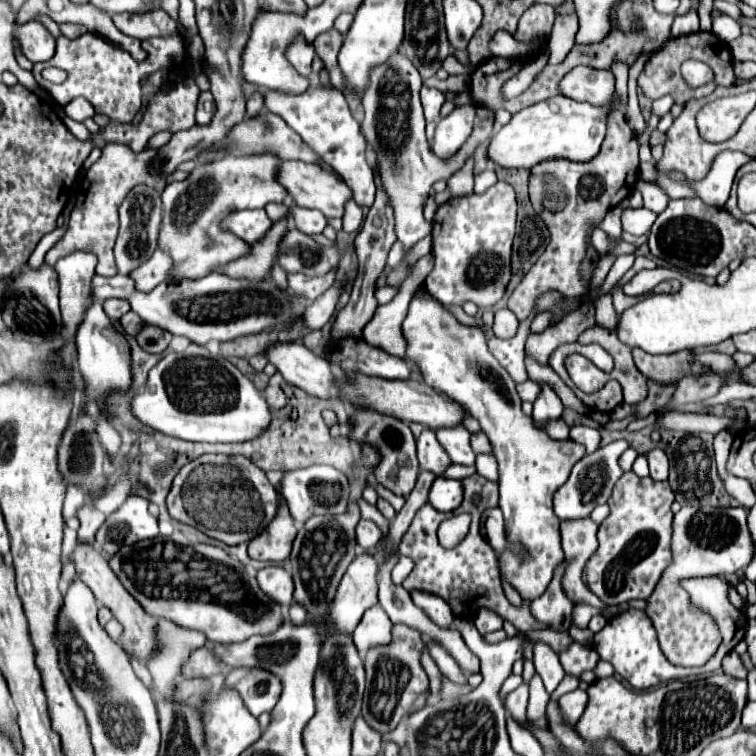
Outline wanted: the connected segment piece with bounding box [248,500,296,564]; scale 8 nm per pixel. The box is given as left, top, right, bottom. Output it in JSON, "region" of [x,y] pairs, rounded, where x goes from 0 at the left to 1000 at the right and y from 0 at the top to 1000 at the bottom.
{"region":[[[370,664],[368,683],[360,688],[360,693],[328,720],[328,735],[347,743],[376,743],[384,735],[386,717],[392,712],[392,696],[381,677],[378,664]]]}

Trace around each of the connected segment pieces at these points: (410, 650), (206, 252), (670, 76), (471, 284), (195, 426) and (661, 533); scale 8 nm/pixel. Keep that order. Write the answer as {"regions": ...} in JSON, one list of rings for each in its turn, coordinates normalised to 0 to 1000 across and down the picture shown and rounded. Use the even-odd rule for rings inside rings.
{"regions":[[[[521,825],[519,852],[511,857],[489,857],[484,865],[484,915],[479,929],[479,950],[503,971],[521,966],[540,944],[545,929],[556,915],[566,910],[566,894],[556,881],[556,862],[561,857],[553,833],[542,833],[534,825]]],[[[357,201],[333,206],[299,204],[280,217],[262,217],[249,238],[217,249],[217,291],[209,320],[225,331],[230,344],[228,370],[270,368],[283,352],[302,349],[325,336],[328,323],[310,310],[291,304],[291,291],[320,275],[349,275],[354,267],[376,267],[381,254],[368,241],[370,217],[373,212]]],[[[921,42],[921,45],[910,45],[910,48],[899,48],[899,50],[892,50],[892,53],[884,53],[881,61],[868,69],[852,87],[849,98],[844,101],[844,114],[852,119],[854,127],[860,127],[862,132],[878,127],[878,124],[889,124],[892,127],[892,135],[894,138],[905,138],[915,130],[926,130],[926,127],[937,127],[947,114],[968,114],[974,108],[974,101],[968,95],[968,74],[966,74],[966,66],[963,66],[963,58],[958,58],[955,53],[950,53],[942,42]],[[913,77],[921,77],[931,85],[937,85],[944,95],[944,108],[934,111],[934,114],[926,114],[926,116],[913,116],[905,103],[902,103],[902,95],[899,95],[899,87],[905,79],[913,79]]],[[[669,241],[653,243],[640,257],[593,265],[577,278],[571,296],[574,354],[561,381],[587,405],[627,399],[638,413],[664,397],[677,368],[677,317],[683,304],[683,259]]],[[[251,455],[243,466],[222,466],[198,492],[193,511],[172,532],[175,548],[220,577],[251,585],[331,585],[360,558],[347,519],[299,474],[272,471],[272,460]]],[[[828,624],[812,643],[812,653],[804,661],[807,683],[794,693],[791,728],[780,738],[772,754],[772,770],[778,778],[804,802],[833,796],[841,791],[854,794],[881,749],[889,743],[889,669],[892,651],[884,638],[868,638],[862,632],[844,632],[839,624]]]]}

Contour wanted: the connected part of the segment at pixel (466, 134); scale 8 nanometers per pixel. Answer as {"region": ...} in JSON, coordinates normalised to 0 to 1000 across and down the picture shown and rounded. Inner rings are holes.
{"region":[[[608,140],[598,151],[585,156],[577,167],[571,201],[585,212],[598,209],[622,183],[627,159],[630,159],[627,140]]]}

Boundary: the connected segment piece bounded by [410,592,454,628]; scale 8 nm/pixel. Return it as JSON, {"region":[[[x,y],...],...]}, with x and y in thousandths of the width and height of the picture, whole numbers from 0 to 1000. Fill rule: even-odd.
{"region":[[[542,783],[542,788],[548,791],[548,799],[553,804],[558,804],[574,823],[579,823],[579,828],[590,831],[598,825],[601,812],[595,802],[585,796],[585,791],[579,791],[577,786],[563,786],[563,783]]]}

